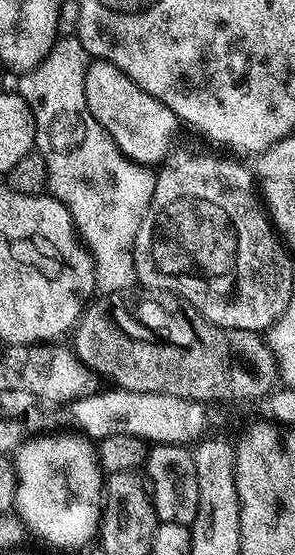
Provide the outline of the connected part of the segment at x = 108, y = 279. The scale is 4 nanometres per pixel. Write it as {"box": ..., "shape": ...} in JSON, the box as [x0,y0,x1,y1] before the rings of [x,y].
{"box":[17,36,156,294],"shape":[[[60,36],[54,47],[41,59],[37,67],[18,78],[17,91],[29,103],[35,124],[35,149],[43,156],[47,172],[46,192],[66,207],[75,232],[83,242],[83,248],[95,265],[95,287],[100,294],[119,293],[136,284],[135,240],[141,231],[141,219],[151,206],[155,190],[156,174],[148,166],[139,165],[119,149],[117,143],[107,134],[105,127],[93,119],[85,103],[85,71],[89,54],[79,42],[78,36]]]}

